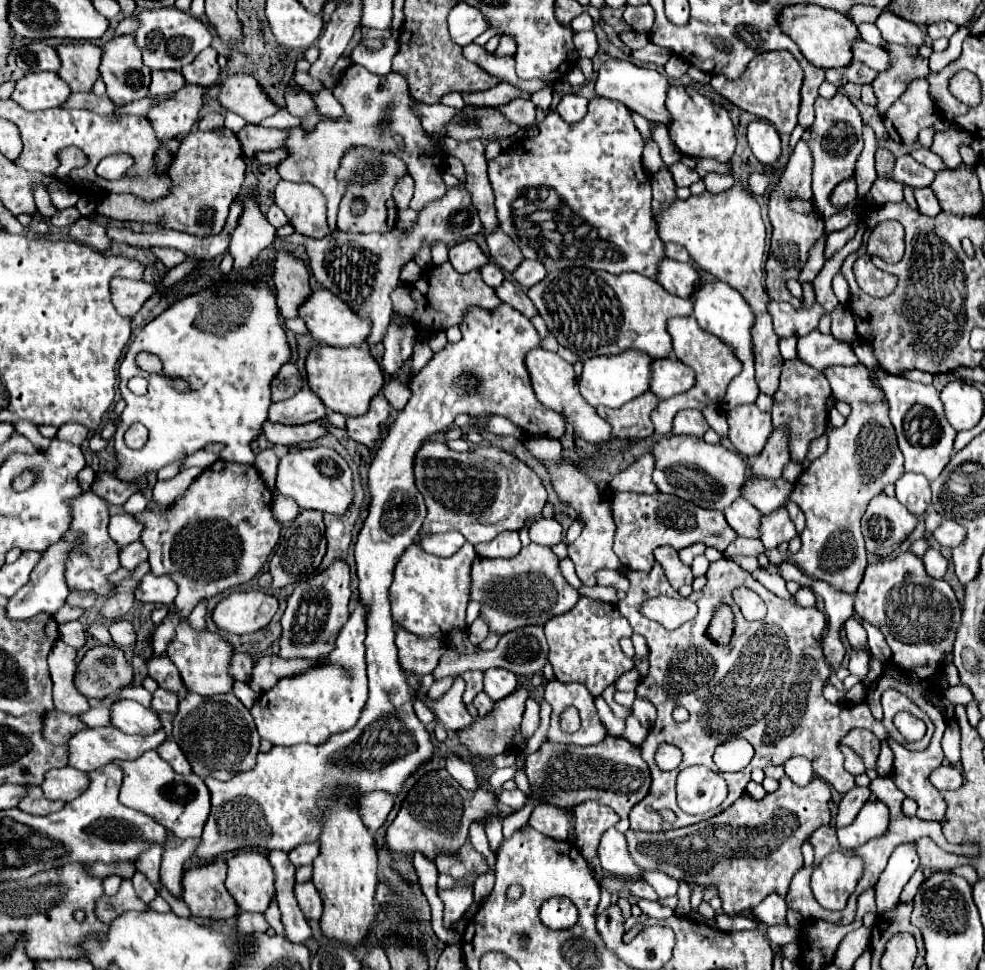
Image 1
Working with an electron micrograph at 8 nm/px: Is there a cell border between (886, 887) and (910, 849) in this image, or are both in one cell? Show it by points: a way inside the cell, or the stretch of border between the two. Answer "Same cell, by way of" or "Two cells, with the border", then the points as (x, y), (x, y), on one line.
Same cell, by way of (898, 868)

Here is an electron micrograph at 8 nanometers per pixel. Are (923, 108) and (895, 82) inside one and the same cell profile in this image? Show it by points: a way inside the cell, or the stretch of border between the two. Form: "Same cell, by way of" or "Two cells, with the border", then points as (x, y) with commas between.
Two cells, with the border (881, 116), (885, 112), (887, 112), (887, 110), (905, 93), (905, 90), (907, 90), (908, 85), (911, 84), (912, 81), (918, 79), (927, 79)

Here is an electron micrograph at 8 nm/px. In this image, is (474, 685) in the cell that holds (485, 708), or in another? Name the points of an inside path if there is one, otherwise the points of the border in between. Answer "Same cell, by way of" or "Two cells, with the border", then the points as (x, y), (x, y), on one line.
Two cells, with the border (472, 704), (473, 700), (477, 697), (477, 694), (479, 694), (479, 692), (484, 691)

